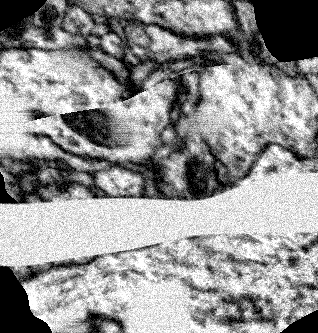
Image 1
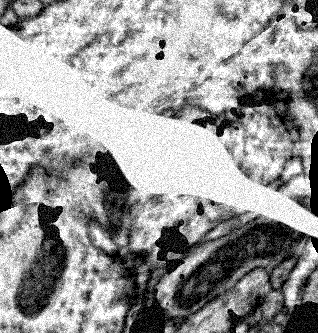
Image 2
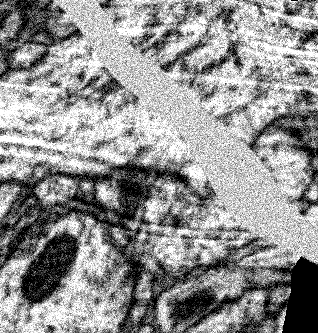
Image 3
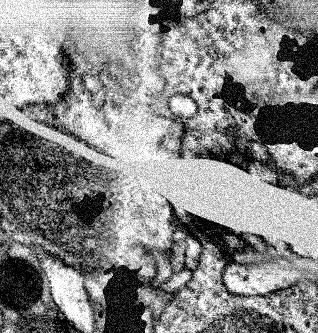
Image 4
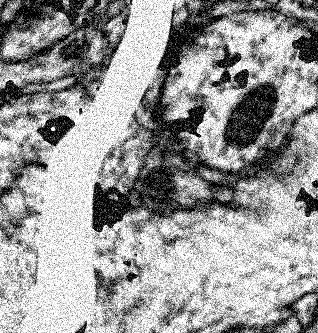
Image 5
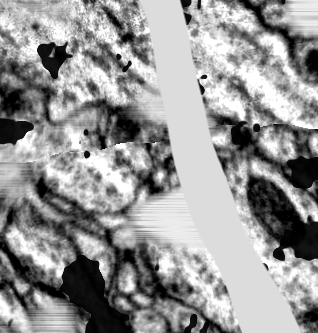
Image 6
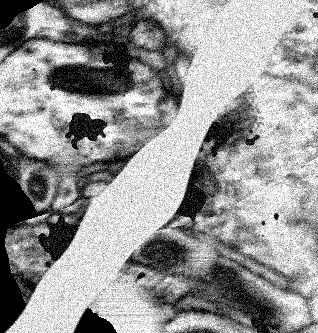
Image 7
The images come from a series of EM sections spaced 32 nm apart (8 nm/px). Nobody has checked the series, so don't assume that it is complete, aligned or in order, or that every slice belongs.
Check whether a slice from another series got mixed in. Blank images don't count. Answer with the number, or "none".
4

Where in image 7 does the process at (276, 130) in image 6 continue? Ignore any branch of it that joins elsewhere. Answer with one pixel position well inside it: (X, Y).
(152, 34)

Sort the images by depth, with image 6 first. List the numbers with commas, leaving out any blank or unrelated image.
6, 1, 5, 3, 7, 2

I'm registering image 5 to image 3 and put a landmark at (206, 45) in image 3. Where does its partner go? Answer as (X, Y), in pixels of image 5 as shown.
(138, 298)

